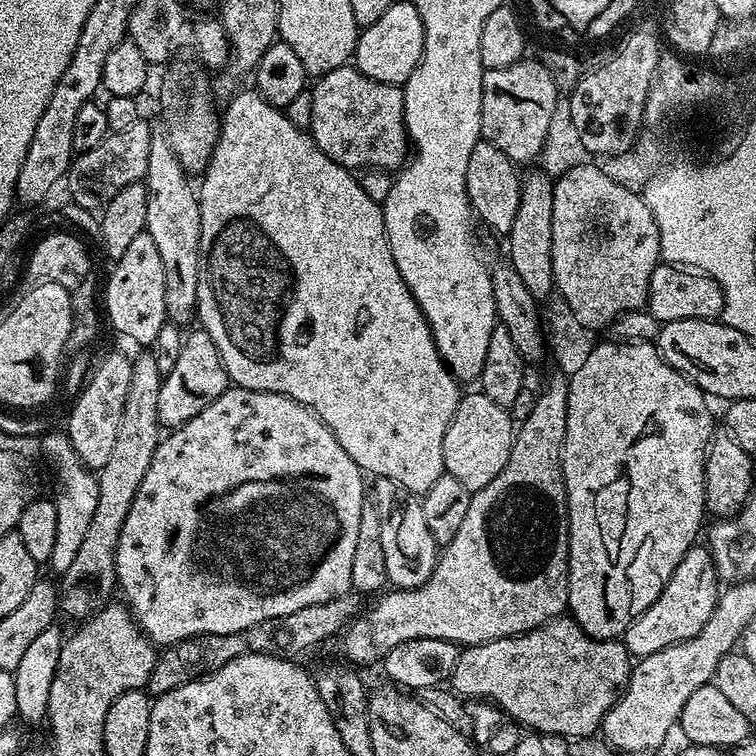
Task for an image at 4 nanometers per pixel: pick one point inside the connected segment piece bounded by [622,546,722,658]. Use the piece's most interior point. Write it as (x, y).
(678, 614)

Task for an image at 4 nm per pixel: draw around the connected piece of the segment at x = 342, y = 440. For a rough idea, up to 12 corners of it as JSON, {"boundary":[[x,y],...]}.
{"boundary":[[255,90],[198,184],[198,324],[423,494],[455,379],[383,207]]}

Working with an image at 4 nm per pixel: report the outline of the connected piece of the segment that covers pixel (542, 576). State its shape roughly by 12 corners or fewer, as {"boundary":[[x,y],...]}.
{"boundary":[[568,376],[519,421],[422,586],[342,632],[372,664],[563,617]]}

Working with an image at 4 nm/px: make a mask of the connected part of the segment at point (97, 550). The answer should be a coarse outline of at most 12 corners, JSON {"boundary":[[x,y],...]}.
{"boundary":[[150,354],[132,360],[130,394],[98,506],[58,608],[83,622],[113,599],[130,502],[162,439],[161,382]]}

